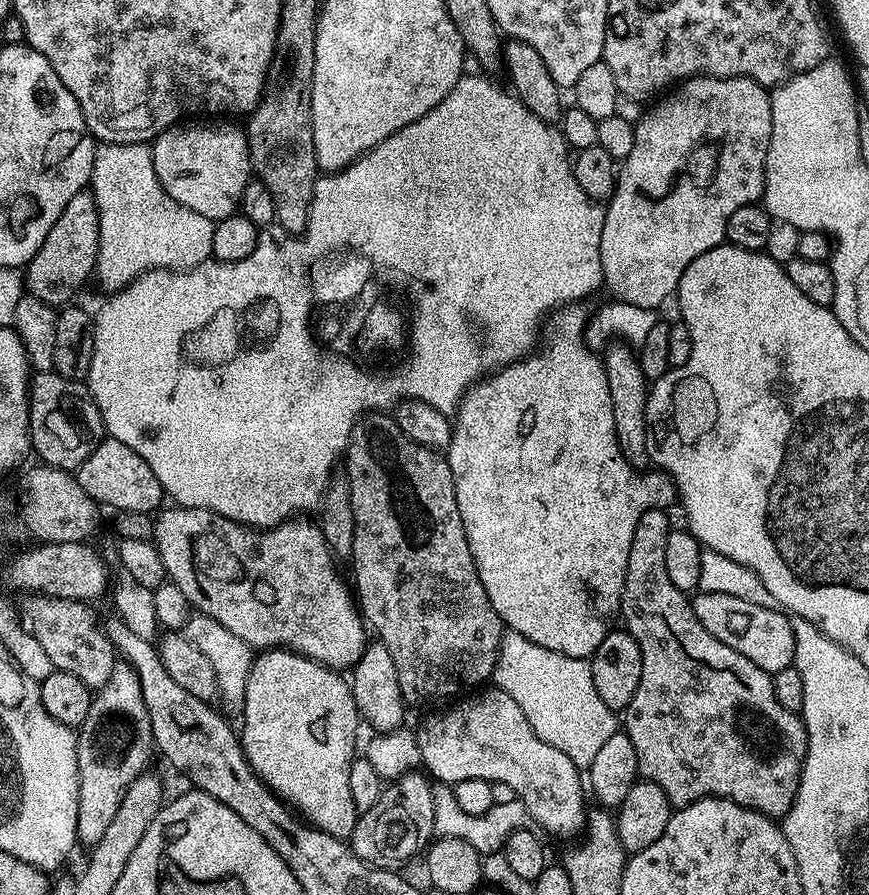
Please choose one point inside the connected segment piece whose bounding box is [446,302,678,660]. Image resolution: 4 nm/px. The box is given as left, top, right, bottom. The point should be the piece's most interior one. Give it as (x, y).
(549, 504)

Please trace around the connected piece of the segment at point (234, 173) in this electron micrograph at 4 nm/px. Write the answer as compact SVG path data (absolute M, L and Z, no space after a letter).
M212 118L207 121L209 124L188 124L192 122L172 124L165 132L158 134L150 144L154 172L158 174L158 180L162 182L166 194L170 194L174 202L190 206L190 210L195 210L196 213L202 214L202 218L210 218L214 222L237 215L242 194L254 176L247 131L241 125L239 128L238 125L227 124L224 120L227 119Z

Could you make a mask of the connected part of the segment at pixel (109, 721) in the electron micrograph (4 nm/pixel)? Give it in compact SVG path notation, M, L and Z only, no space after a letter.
M117 662L110 670L110 678L100 688L95 689L90 706L90 714L86 714L86 722L80 725L76 738L76 757L78 758L78 826L76 827L76 839L81 845L91 846L102 838L102 833L108 829L110 822L114 819L114 813L118 811L118 805L122 803L122 797L126 790L130 790L130 782L138 778L148 767L148 759L154 756L154 745L152 743L152 731L150 730L150 716L146 714L146 704L142 702L142 686L138 686L138 674L132 669L131 664Z

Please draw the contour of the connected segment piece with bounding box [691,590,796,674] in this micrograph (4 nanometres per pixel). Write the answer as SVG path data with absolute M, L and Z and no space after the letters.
M703 590L697 591L691 597L691 602L698 622L702 622L702 626L706 626L706 630L710 630L718 642L726 642L726 646L738 650L742 658L750 658L754 666L769 674L793 667L796 630L793 621L779 607L754 606L754 602L742 602L742 598L734 598L730 594L714 594Z

